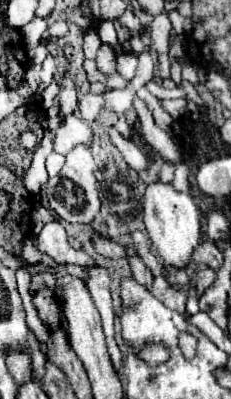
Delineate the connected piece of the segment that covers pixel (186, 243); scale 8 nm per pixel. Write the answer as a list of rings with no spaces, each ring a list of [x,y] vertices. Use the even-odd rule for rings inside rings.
[[[150,184],[144,194],[144,224],[164,264],[172,268],[186,268],[190,264],[192,252],[200,244],[200,212],[190,194],[176,192],[172,184]]]

